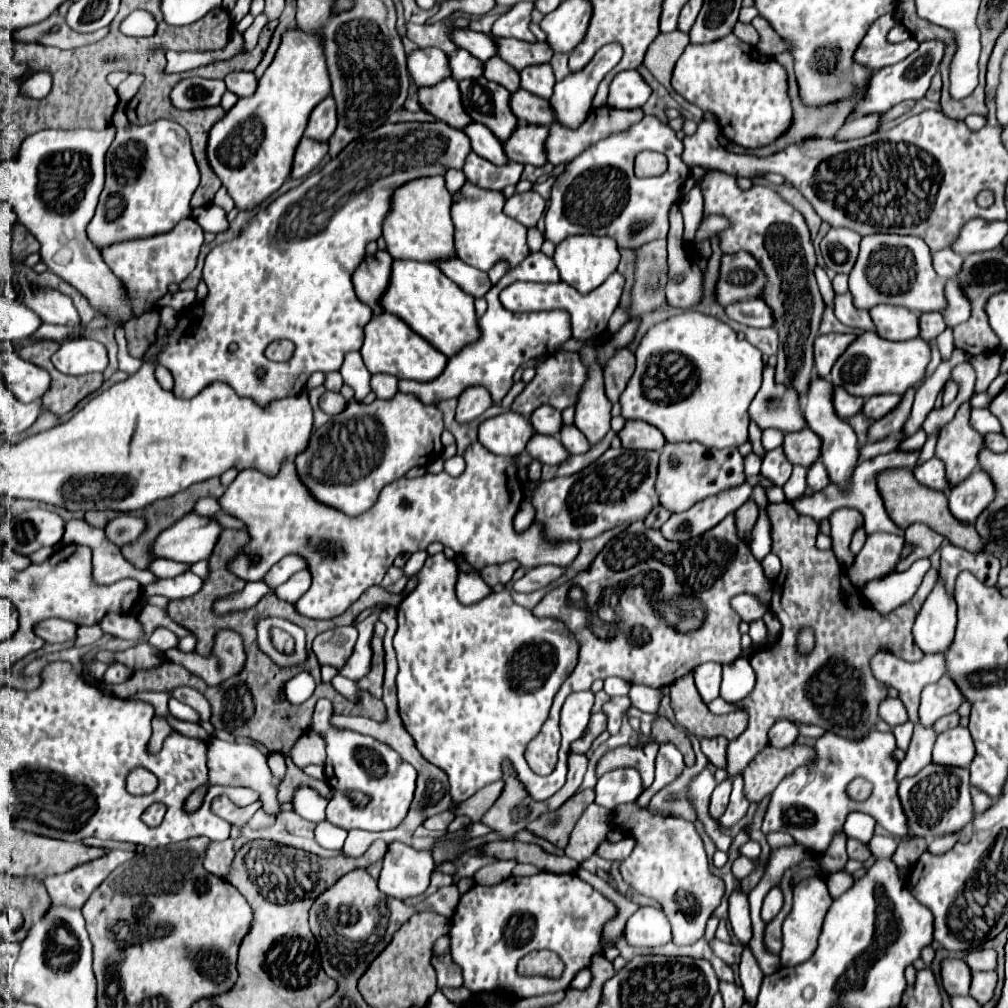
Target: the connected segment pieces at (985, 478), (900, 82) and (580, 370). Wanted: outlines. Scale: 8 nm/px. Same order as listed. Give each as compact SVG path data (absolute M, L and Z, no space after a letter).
M977 469L949 491L949 511L963 523L975 523L979 513L993 501L993 497L993 481L987 473Z
M925 41L905 61L879 69L873 75L871 85L869 85L863 101L859 103L857 111L851 113L847 117L847 121L853 121L853 119L857 119L861 115L869 115L869 113L885 113L893 105L897 105L901 101L907 101L907 99L921 99L927 93L927 89L931 85L931 77L937 73L941 59L943 59L943 43L941 41Z
M569 351L551 353L549 359L541 367L537 367L537 375L533 377L533 381L515 397L511 411L519 413L523 417L529 417L539 405L551 405L559 411L573 407L573 403L577 401L577 391L581 389L585 379L587 379L587 369L581 363L577 353L569 353Z

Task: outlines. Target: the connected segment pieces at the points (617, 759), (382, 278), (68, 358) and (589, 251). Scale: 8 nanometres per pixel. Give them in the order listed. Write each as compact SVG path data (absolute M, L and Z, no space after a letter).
M645 743L639 747L619 747L609 751L597 765L597 777L601 777L607 771L619 769L619 767L633 767L641 773L643 785L651 785L655 755L657 755L657 743Z
M377 251L375 255L365 255L357 271L353 273L353 287L357 297L371 305L375 315L383 313L379 307L379 299L385 293L385 287L389 285L389 275L391 275L391 263L393 259L387 255L387 251Z
M77 337L67 339L53 355L53 365L67 375L85 375L107 367L107 351L97 341Z
M571 235L557 245L553 261L561 273L561 281L575 287L579 293L589 293L589 291L597 289L617 269L619 251L617 251L617 243L609 237Z

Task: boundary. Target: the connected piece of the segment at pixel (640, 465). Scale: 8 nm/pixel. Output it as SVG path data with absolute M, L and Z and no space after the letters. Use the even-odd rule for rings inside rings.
M609 447L601 459L593 461L583 471L557 477L551 481L541 483L535 491L525 491L525 495L533 501L537 509L537 521L545 525L545 533L549 539L555 541L583 541L593 539L599 533L613 529L623 523L633 523L645 519L649 511L659 505L655 481L657 481L657 463L659 451L633 451L633 449L613 449ZM551 495L557 495L563 509L557 515L547 515L545 505Z

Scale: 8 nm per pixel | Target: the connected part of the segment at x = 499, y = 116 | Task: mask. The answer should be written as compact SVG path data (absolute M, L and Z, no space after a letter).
M485 77L459 81L461 103L467 115L487 125L497 139L505 141L517 127L517 117L509 111L509 91L499 83L487 81Z

